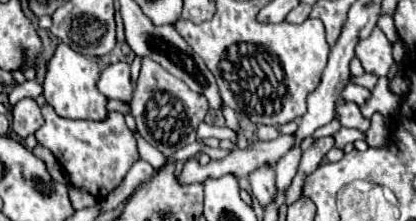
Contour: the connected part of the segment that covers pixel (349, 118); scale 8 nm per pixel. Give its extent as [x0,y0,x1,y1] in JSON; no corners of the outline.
[337,103,369,131]

